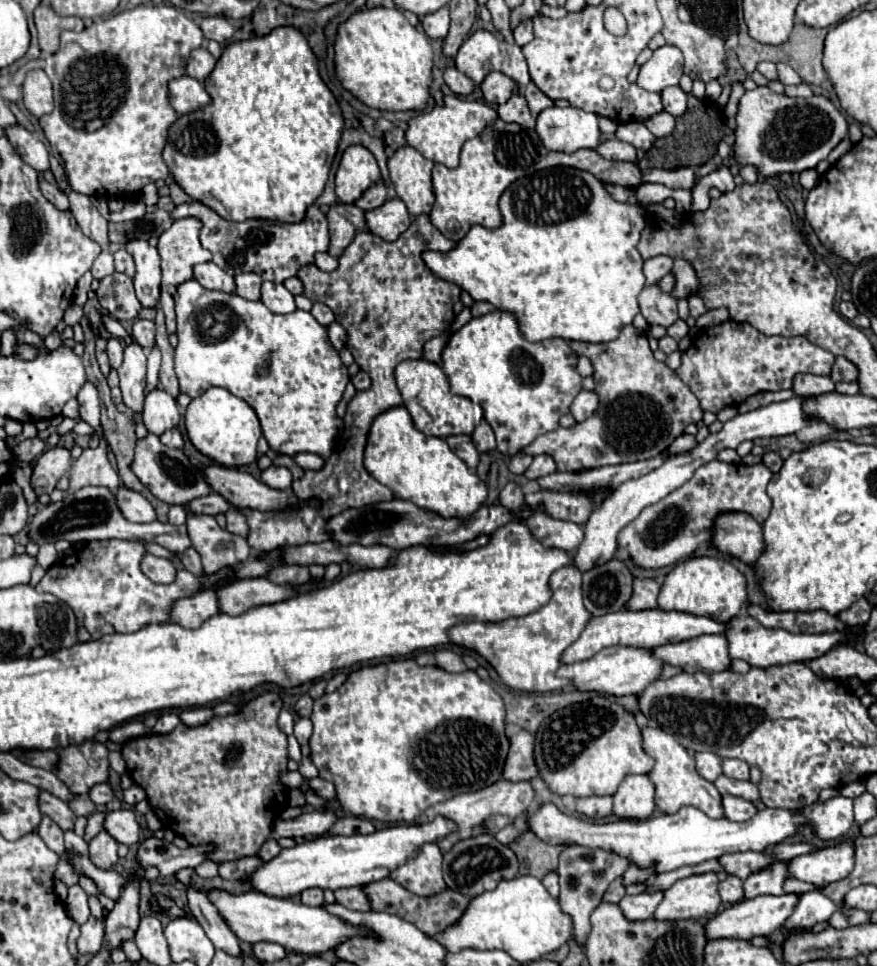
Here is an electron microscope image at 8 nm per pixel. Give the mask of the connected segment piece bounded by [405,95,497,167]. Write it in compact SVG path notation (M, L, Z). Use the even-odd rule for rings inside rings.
M445 95L443 105L435 105L431 111L425 111L409 121L409 129L405 131L405 139L411 147L415 147L423 157L431 159L433 163L443 163L445 167L459 165L459 151L463 143L471 137L477 137L487 123L491 123L497 113L477 101L467 101L457 95Z

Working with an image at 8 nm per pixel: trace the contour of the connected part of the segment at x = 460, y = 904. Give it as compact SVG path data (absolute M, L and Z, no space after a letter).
M381 879L377 883L369 883L365 887L365 893L371 899L373 911L385 911L385 913L397 915L397 917L413 923L417 929L421 929L429 937L435 935L437 931L445 929L447 925L455 923L463 915L463 911L467 909L467 905L471 901L471 897L457 893L457 891L451 891L451 889L445 889L433 897L419 897L419 895L413 895L411 891L407 891L405 887L401 887L399 883L391 881L391 879Z

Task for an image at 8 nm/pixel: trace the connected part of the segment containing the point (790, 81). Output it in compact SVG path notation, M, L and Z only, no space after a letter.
M777 63L777 73L779 73L779 81L783 85L799 85L801 83L801 77L787 63Z

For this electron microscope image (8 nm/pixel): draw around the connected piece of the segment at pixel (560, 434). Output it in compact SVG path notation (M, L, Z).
M625 325L621 329L621 335L609 343L585 343L585 341L569 341L569 347L577 355L585 355L593 363L593 381L595 381L595 393L605 395L601 397L599 411L585 419L583 423L575 423L573 427L557 427L555 431L549 431L545 435L539 435L529 447L525 447L523 453L527 455L551 455L555 459L557 471L583 471L603 465L615 465L615 463L631 463L641 459L651 459L657 453L665 451L673 439L681 437L685 427L689 423L699 423L703 417L703 411L697 403L697 397L681 383L677 373L669 369L665 363L657 361L653 357L653 351L647 343L647 333L635 329L633 325Z

